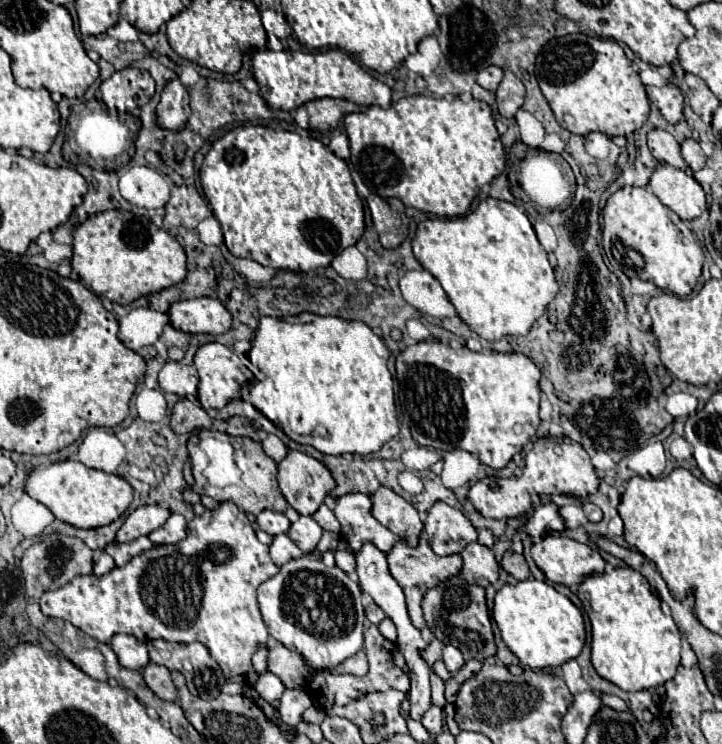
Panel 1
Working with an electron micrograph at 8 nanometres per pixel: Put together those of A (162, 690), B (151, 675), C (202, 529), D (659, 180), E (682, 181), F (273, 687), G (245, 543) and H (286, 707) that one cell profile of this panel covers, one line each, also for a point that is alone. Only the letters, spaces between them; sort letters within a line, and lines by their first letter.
A B
C G
D E
F
H

